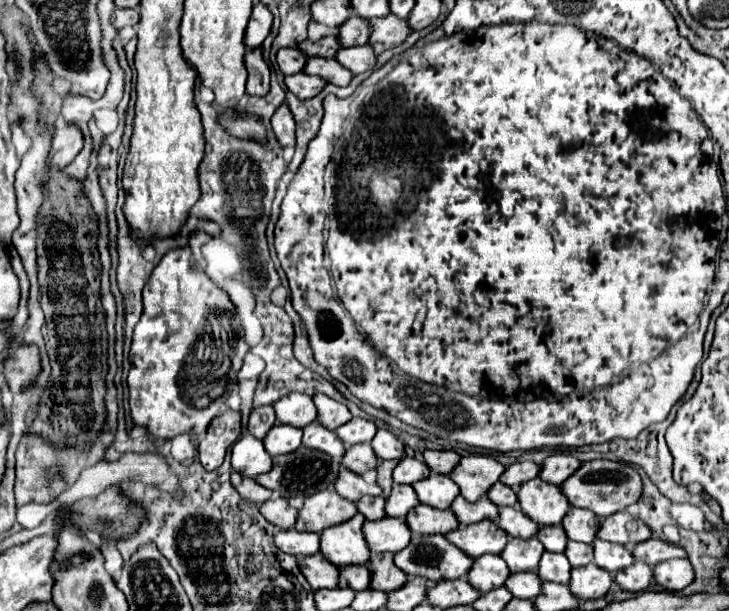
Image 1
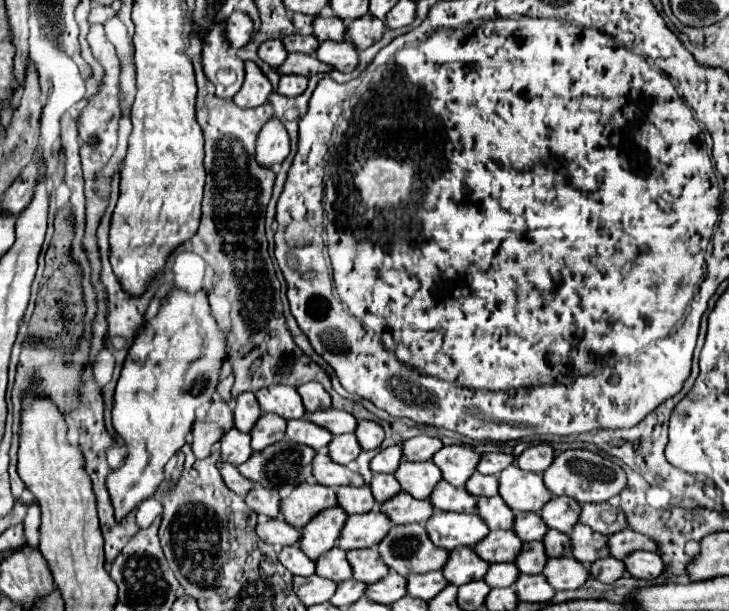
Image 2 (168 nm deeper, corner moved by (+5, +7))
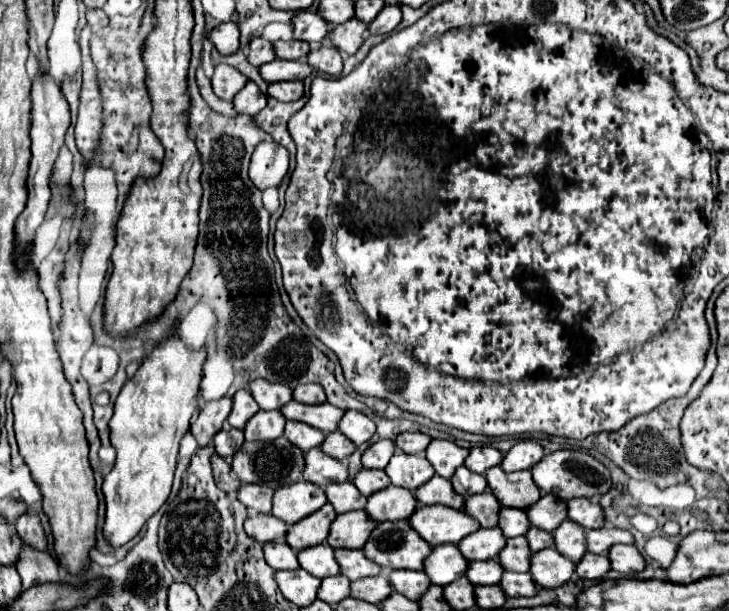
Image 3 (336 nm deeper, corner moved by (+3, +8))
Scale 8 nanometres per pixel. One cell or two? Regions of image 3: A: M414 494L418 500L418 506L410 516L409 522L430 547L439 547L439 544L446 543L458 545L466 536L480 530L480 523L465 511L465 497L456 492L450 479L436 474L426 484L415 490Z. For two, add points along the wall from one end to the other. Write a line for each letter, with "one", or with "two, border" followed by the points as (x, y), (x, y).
A: two, border (418, 505), (427, 506), (438, 503), (464, 511)

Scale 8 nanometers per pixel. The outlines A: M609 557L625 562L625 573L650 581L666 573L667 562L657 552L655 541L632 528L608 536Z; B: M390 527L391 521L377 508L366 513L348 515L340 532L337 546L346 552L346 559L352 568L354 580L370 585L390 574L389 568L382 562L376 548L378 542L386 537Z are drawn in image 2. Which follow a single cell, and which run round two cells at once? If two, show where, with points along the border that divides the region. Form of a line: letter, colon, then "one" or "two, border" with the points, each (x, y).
A: two, border (656, 552), (640, 549), (633, 550), (623, 559)
B: two, border (375, 547), (372, 545), (365, 548), (350, 549), (346, 552)

